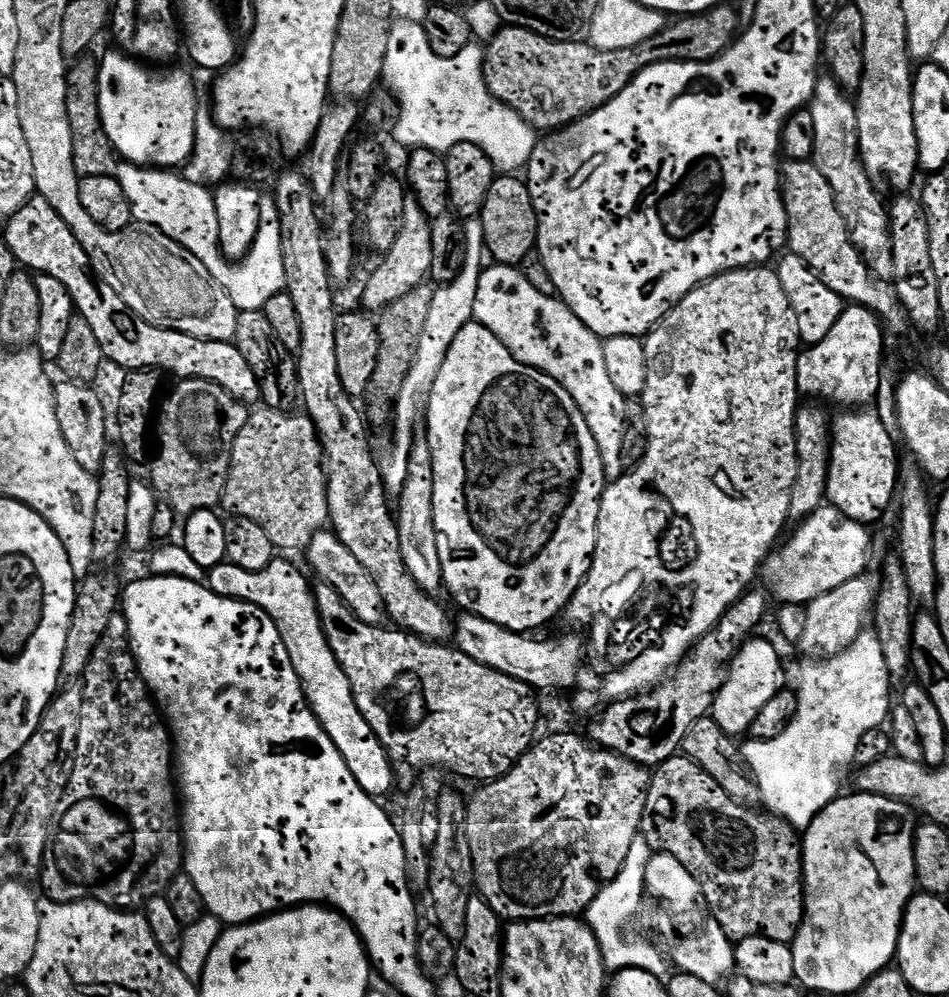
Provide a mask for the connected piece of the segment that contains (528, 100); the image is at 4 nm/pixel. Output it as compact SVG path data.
M721 2L708 12L681 15L677 20L680 21L677 24L669 23L654 38L638 42L638 46L630 46L626 50L598 50L588 42L580 44L576 40L551 40L525 28L504 26L494 39L487 41L484 48L484 81L490 94L494 94L498 102L513 108L533 130L551 134L618 98L618 94L622 94L622 90L626 90L626 86L630 86L630 82L634 82L634 78L650 66L662 62L706 62L718 59L742 31L740 12L731 8L728 2Z

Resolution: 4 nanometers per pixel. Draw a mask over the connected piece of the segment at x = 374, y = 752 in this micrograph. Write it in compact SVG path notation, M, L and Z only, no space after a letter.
M277 558L270 566L266 566L266 570L257 572L242 570L242 566L227 562L219 564L207 573L206 584L214 594L258 606L276 623L300 679L304 697L312 707L312 713L316 715L334 746L338 746L358 786L377 798L384 798L388 791L393 791L392 764L388 760L388 751L354 702L350 682L342 666L334 658L334 650L330 650L324 628L320 624L314 588L311 583L308 585L307 578L290 561Z

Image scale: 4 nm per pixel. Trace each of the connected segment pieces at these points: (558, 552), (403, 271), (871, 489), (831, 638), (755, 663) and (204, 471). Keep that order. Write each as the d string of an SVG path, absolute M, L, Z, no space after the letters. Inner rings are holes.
M478 323L467 324L458 332L458 338L454 338L454 342L450 346L450 350L446 354L446 362L442 362L442 370L438 370L438 378L432 387L432 393L428 395L428 407L426 409L426 425L428 424L428 433L426 439L430 446L430 454L432 455L432 465L434 466L434 474L436 475L436 509L434 510L434 526L438 534L438 558L442 558L442 578L444 579L443 587L448 588L448 592L464 607L465 613L473 616L481 616L486 618L486 622L494 622L498 626L502 626L511 632L521 634L535 633L535 628L540 628L543 624L548 624L556 615L563 613L567 609L568 604L575 591L578 590L580 584L587 577L589 570L592 568L592 559L594 558L594 550L596 549L596 531L598 530L598 510L600 509L600 499L606 487L606 469L604 467L604 455L600 452L600 441L594 438L594 434L590 434L590 426L586 426L586 418L582 414L582 410L578 410L578 406L574 402L574 398L570 398L570 394L566 394L566 390L558 382L554 382L554 378L550 378L546 374L542 374L536 368L528 368L522 362L518 362L518 358L514 358L514 354L510 354L510 350L506 350L506 346L502 346L502 342L493 334L486 326Z
M409 194L406 198L406 218L402 218L402 231L398 233L398 242L383 255L384 260L372 272L372 277L364 284L364 304L368 308L383 310L400 298L406 298L410 290L429 279L433 259L433 243L431 241L431 226L422 206L416 197Z
M872 408L844 412L835 417L830 428L832 452L828 455L828 490L826 500L846 518L865 526L884 516L898 496L902 460L896 457L896 444L884 420Z
M865 574L838 586L838 590L830 590L830 594L822 594L807 605L806 630L798 642L798 648L808 658L827 658L844 652L866 631L867 622L873 615L878 595L878 580L872 574Z
M753 638L740 648L740 653L732 659L732 665L728 667L728 677L724 679L722 690L712 704L711 718L714 722L718 722L718 726L722 726L722 730L726 730L728 736L747 737L754 726L754 718L758 718L758 714L762 714L762 706L766 706L766 702L770 702L770 698L774 698L774 694L785 691L785 688L784 664L780 661L779 650L768 640Z
M184 378L168 396L158 412L158 428L160 424L160 453L152 464L152 484L156 487L159 499L169 504L177 517L187 518L198 510L215 509L224 499L224 487L228 481L228 471L232 461L234 438L246 426L250 415L249 405L230 402L226 389L215 384L213 380L194 380Z

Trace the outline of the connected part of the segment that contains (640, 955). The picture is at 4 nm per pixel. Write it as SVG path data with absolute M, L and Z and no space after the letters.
M642 838L636 839L634 846L630 846L630 854L626 854L626 862L622 870L609 884L600 889L600 893L594 898L586 913L586 922L590 929L596 933L600 949L603 952L604 964L607 969L617 972L626 968L646 969L656 962L656 958L648 956L644 942L635 939L628 946L624 946L624 940L620 938L620 926L628 918L629 913L636 907L639 900L640 881L646 878L646 866L653 858L652 847Z

